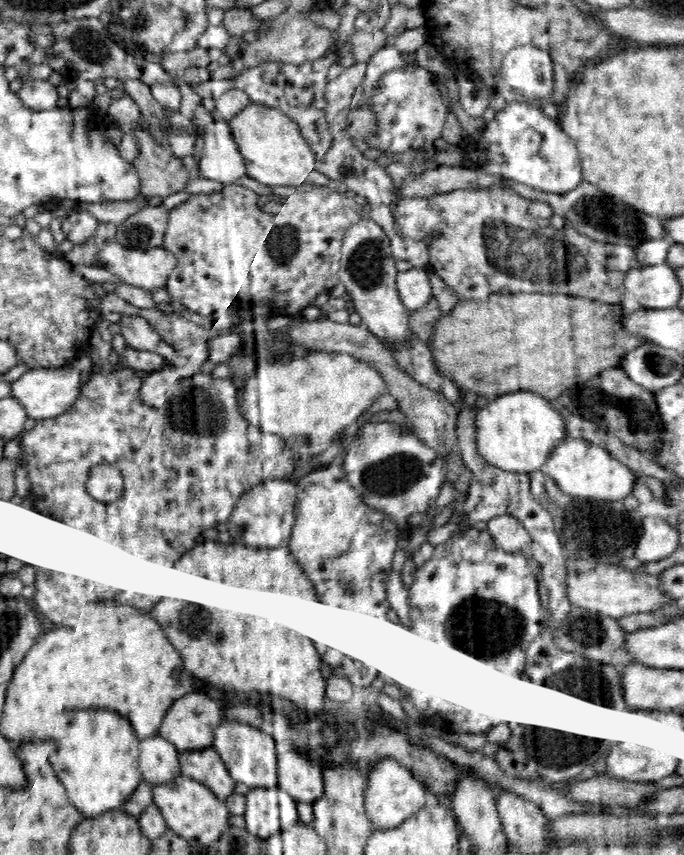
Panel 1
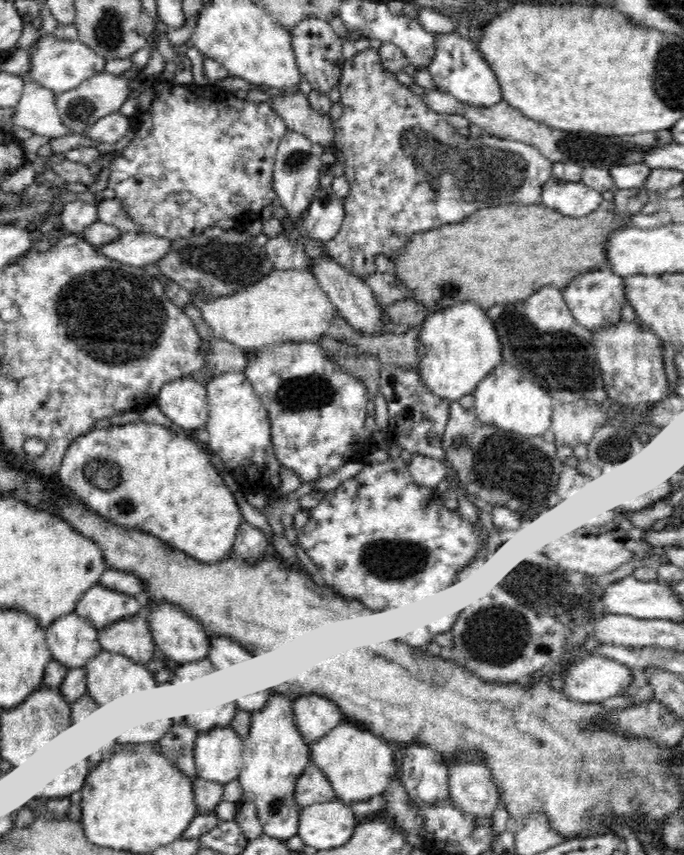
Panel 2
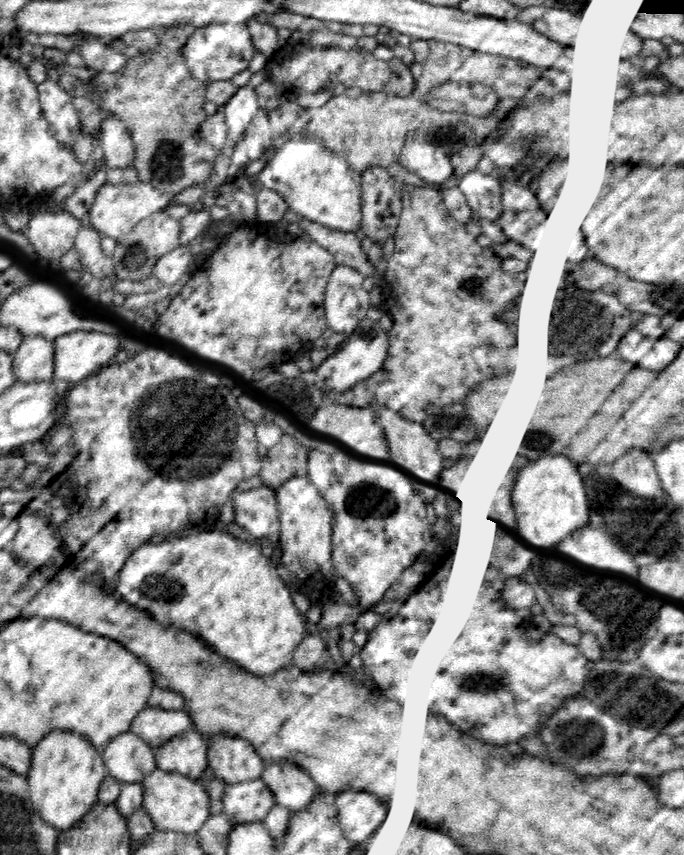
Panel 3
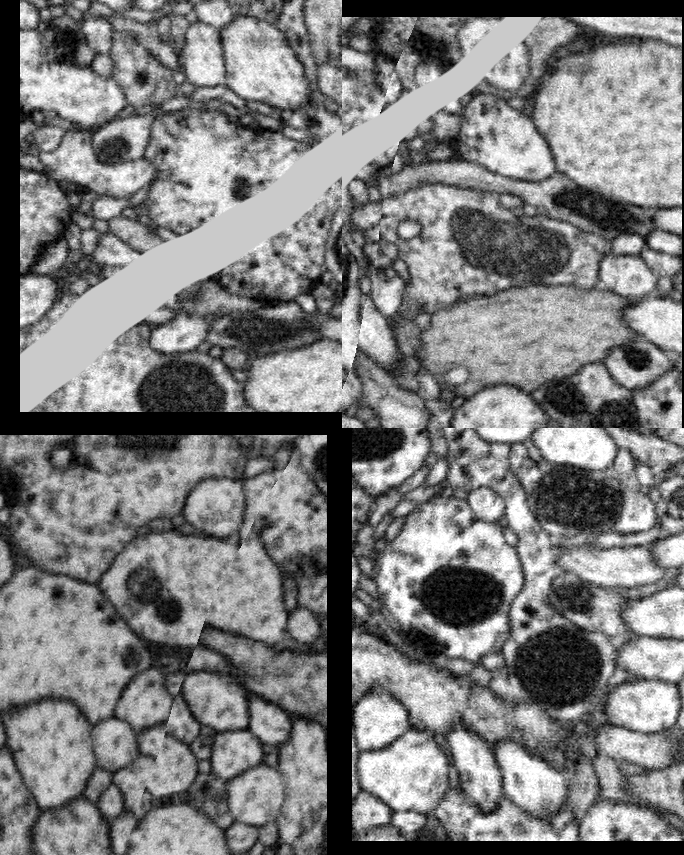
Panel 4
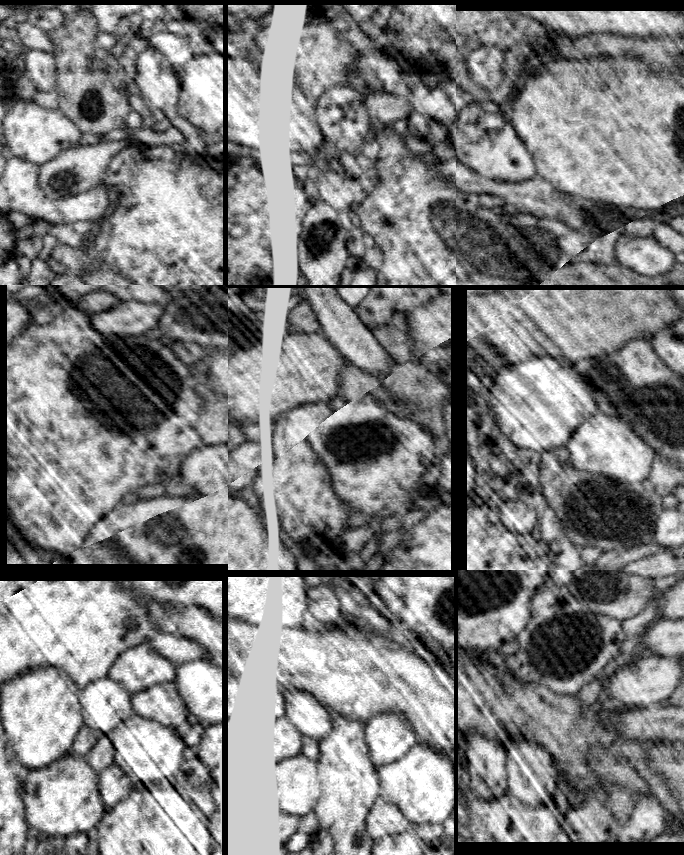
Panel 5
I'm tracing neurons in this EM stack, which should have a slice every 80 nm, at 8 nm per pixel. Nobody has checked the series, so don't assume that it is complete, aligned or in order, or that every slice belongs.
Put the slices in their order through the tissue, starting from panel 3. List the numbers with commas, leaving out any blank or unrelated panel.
3, 2, 5, 4, 1

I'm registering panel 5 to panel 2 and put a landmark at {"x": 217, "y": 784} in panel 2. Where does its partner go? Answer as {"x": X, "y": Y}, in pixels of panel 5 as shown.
{"x": 293, "y": 815}

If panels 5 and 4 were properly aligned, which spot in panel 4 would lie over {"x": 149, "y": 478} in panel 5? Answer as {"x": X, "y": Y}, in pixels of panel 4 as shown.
{"x": 161, "y": 509}

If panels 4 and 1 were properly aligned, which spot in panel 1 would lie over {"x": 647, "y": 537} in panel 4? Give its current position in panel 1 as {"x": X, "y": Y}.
{"x": 671, "y": 566}

